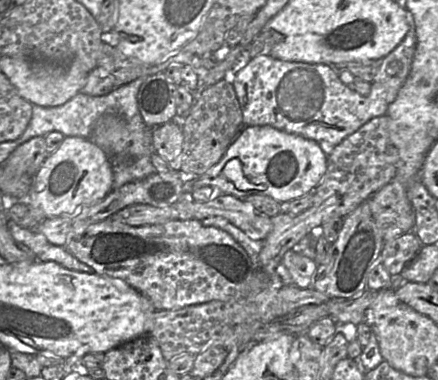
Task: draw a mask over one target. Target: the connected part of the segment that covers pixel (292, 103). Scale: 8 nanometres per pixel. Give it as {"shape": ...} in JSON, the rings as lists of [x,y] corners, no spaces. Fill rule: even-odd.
{"shape":[[[410,27],[399,45],[381,60],[367,96],[360,95],[352,87],[344,84],[329,65],[283,61],[270,55],[259,54],[236,74],[232,83],[242,110],[243,123],[246,126],[268,125],[280,131],[313,140],[328,156],[337,145],[369,120],[386,115],[389,105],[396,99],[409,75],[415,48],[416,33],[414,27]]]}

